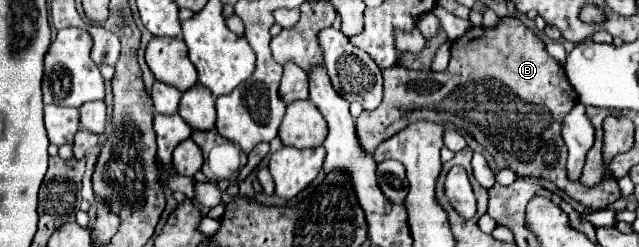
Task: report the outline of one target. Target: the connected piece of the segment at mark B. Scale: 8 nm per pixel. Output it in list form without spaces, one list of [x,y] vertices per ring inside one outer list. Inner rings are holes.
[[[515,16],[499,18],[499,24],[495,28],[481,28],[481,26],[469,28],[465,36],[453,42],[451,62],[445,72],[409,70],[405,66],[393,64],[383,70],[383,80],[385,80],[383,102],[373,112],[363,112],[355,122],[357,136],[363,142],[365,152],[375,152],[375,148],[383,140],[391,138],[399,130],[419,120],[429,120],[441,126],[449,124],[469,132],[495,158],[497,168],[509,168],[521,178],[551,180],[557,188],[561,188],[573,200],[581,202],[591,210],[603,210],[621,198],[617,178],[609,170],[605,172],[603,180],[593,188],[579,184],[579,180],[569,180],[567,146],[561,138],[561,122],[577,104],[577,94],[571,88],[567,76],[563,74],[563,66],[547,54],[545,44]]]

